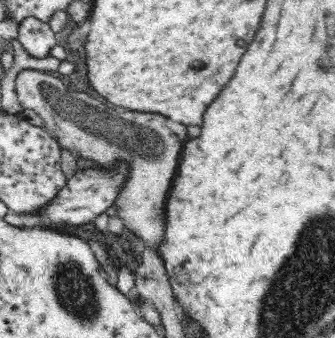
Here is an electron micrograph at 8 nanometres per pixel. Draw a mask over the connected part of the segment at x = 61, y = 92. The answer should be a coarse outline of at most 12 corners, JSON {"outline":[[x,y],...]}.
{"outline":[[41,70],[16,92],[74,157],[125,160],[116,215],[165,271],[161,207],[183,141],[158,113],[117,111]]}

